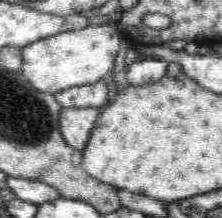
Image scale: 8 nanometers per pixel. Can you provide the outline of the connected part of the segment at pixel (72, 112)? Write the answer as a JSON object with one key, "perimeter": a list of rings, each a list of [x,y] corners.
{"perimeter":[[[98,107],[62,108],[59,113],[59,127],[65,141],[76,150],[86,148],[95,121],[98,120]]]}

